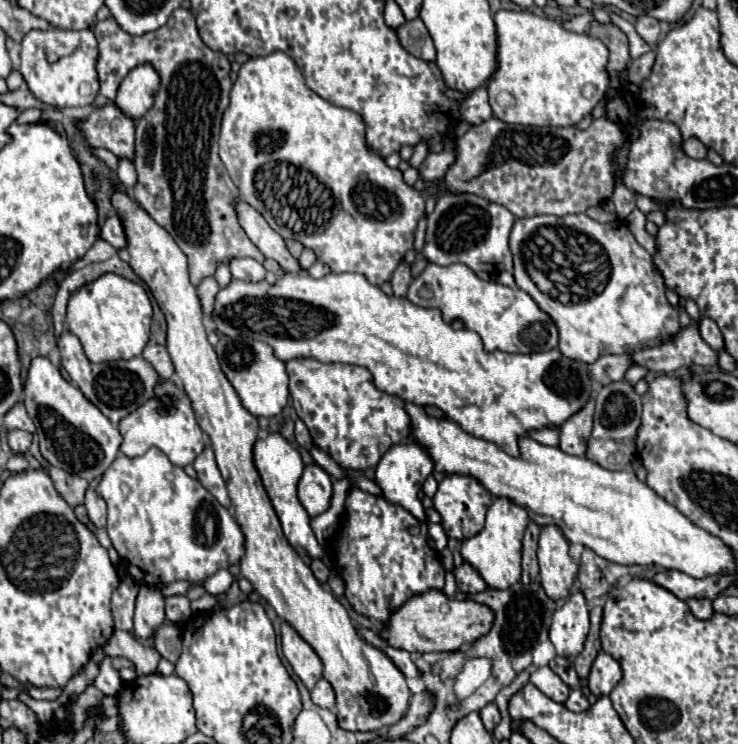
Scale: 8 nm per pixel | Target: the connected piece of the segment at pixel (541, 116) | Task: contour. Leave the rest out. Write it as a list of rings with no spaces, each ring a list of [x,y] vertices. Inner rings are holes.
[[[498,10],[494,22],[496,72],[490,76],[486,90],[498,120],[524,126],[572,126],[602,100],[610,86],[604,42],[570,32],[560,22],[526,10]]]

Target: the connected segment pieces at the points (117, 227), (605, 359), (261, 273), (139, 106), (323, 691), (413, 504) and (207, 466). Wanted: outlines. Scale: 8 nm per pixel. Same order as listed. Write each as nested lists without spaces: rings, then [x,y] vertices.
[[[110,214],[106,218],[106,222],[100,228],[100,238],[106,240],[108,244],[112,244],[116,250],[126,248],[126,236],[124,236],[124,228],[122,228],[118,214]]]
[[[620,354],[620,356],[600,356],[596,362],[588,364],[588,374],[592,376],[594,382],[600,386],[612,384],[616,380],[624,378],[624,372],[632,366],[630,354]]]
[[[234,258],[230,260],[230,272],[238,280],[248,280],[248,282],[260,282],[266,276],[266,270],[260,262],[252,258]]]
[[[150,64],[138,66],[128,72],[128,76],[122,80],[118,94],[114,98],[114,104],[132,120],[138,120],[152,108],[154,94],[160,86],[160,78],[154,72]]]
[[[324,678],[318,680],[318,684],[312,690],[312,702],[316,706],[320,706],[320,708],[328,708],[328,710],[334,708],[336,696],[334,696],[334,690],[332,690],[332,686],[330,686],[328,680],[324,680]]]
[[[408,441],[402,446],[392,446],[378,462],[376,466],[376,484],[380,486],[382,490],[382,496],[390,502],[390,504],[400,504],[402,508],[406,508],[410,514],[414,514],[418,520],[426,520],[426,514],[424,514],[424,508],[422,508],[422,502],[418,500],[418,490],[422,488],[424,480],[432,474],[434,470],[434,464],[430,460],[430,456],[424,452],[422,446],[418,446],[415,441]]]
[[[206,444],[204,452],[194,460],[194,470],[198,474],[198,480],[200,484],[222,504],[222,506],[230,506],[230,498],[228,498],[228,490],[226,490],[226,484],[220,476],[220,470],[216,466],[216,460],[214,460],[214,452],[210,448],[210,444]]]

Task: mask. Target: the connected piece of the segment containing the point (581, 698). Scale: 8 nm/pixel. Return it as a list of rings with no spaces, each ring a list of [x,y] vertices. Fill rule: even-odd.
[[[572,690],[564,706],[566,706],[570,712],[584,712],[584,710],[588,710],[588,708],[590,708],[590,704],[588,704],[586,696],[584,696],[580,690]]]

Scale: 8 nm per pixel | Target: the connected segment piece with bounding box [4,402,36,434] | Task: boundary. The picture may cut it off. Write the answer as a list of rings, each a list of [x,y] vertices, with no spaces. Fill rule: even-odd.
[[[18,402],[6,416],[4,416],[4,426],[8,430],[14,430],[14,428],[20,428],[20,430],[28,430],[28,432],[36,432],[36,426],[34,422],[30,420],[30,416],[26,414],[26,408],[22,402]]]

